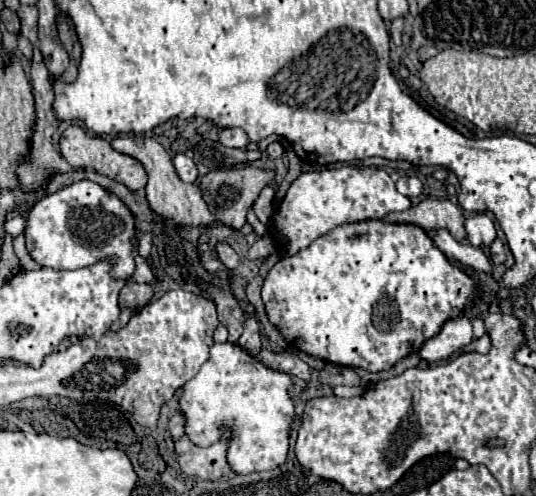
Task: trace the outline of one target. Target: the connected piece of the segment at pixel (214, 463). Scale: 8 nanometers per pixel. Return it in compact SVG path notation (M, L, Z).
M223 428L221 440L217 440L209 448L195 446L187 436L181 436L179 440L173 442L181 470L203 480L217 480L221 476L229 476L233 472L227 462L229 440L231 440L229 428Z

